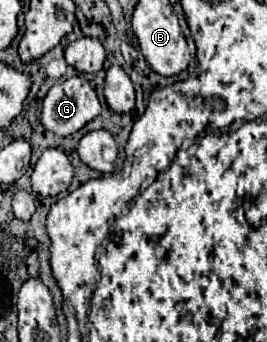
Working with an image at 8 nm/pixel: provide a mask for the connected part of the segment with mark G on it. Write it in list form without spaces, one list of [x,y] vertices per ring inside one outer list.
[[[83,76],[57,82],[43,98],[41,122],[47,130],[69,136],[101,114],[97,92]]]

